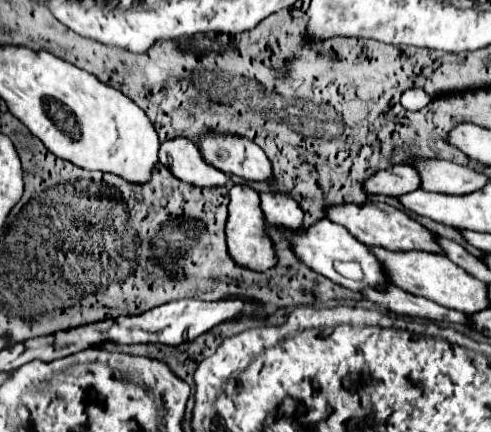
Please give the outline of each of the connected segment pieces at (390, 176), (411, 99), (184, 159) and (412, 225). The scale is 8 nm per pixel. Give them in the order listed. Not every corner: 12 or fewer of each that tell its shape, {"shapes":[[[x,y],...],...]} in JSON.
{"shapes":[[[389,166],[367,178],[367,194],[399,196],[419,188],[411,166]],[[423,88],[405,90],[401,104],[421,110],[431,102]],[[189,138],[161,144],[159,162],[193,186],[223,186],[221,170],[203,162]],[[383,202],[331,204],[327,218],[363,244],[441,252],[431,234]]]}

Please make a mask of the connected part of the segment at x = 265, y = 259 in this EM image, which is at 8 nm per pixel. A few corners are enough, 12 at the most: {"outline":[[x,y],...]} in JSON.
{"outline":[[229,188],[227,246],[239,266],[273,268],[259,194]]}

